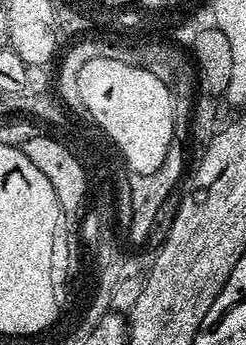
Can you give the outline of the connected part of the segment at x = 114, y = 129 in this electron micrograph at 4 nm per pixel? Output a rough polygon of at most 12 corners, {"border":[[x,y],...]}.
{"border":[[89,60],[85,108],[134,173],[174,138],[169,88],[139,65]]}

